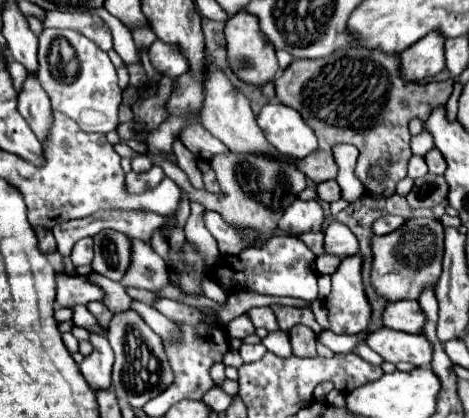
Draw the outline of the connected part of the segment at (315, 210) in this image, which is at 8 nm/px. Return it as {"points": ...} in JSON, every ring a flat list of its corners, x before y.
{"points":[[294,200,284,216,278,222,278,228,288,234,304,234,304,232,320,232,324,226,324,212,316,200]]}

